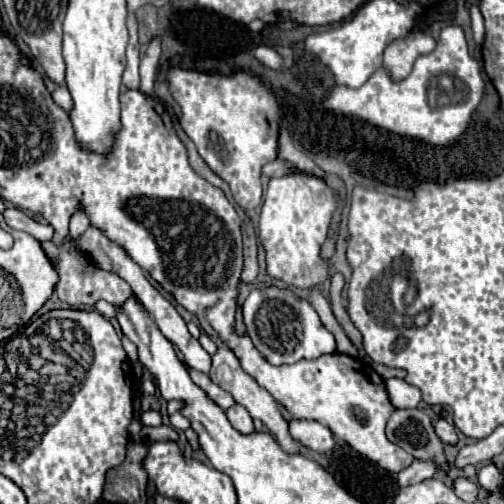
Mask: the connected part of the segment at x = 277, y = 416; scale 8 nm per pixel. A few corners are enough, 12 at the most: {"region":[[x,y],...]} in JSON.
{"region":[[217,347],[211,381],[269,427],[287,453],[299,453],[287,419],[263,387]]}

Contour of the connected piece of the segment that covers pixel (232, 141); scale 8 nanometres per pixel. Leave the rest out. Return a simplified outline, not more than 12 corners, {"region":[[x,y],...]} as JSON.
{"region":[[167,69],[183,131],[261,205],[277,159],[279,105],[245,71]]}

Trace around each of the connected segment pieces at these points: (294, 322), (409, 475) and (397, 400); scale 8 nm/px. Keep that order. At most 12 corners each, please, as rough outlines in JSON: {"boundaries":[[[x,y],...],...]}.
{"boundaries":[[[253,289],[243,319],[271,365],[337,351],[313,305]],[[413,461],[397,475],[397,483],[413,485],[435,477],[437,465]],[[387,379],[385,387],[397,409],[415,409],[421,391],[403,379]]]}

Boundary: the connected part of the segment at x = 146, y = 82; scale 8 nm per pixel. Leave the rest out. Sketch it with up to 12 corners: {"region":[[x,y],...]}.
{"region":[[155,37],[141,58],[140,90],[156,97],[154,81],[161,58]]}

